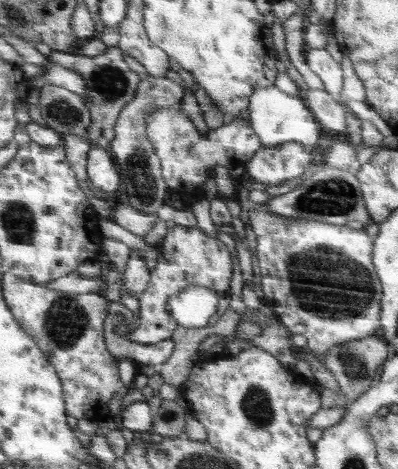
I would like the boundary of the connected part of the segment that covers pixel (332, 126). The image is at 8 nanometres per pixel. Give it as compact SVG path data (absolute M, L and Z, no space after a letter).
M309 88L305 96L305 104L321 127L339 134L347 134L346 107L329 96L327 91Z

